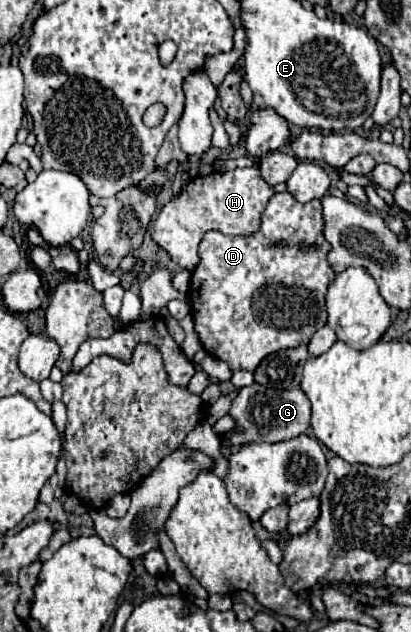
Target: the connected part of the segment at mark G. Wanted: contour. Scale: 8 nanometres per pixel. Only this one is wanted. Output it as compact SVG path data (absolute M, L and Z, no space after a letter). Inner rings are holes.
M261 384L243 386L239 388L239 394L233 398L229 408L229 416L235 420L235 428L241 428L241 432L233 432L233 436L229 436L229 448L225 448L225 444L219 448L221 456L237 452L241 444L253 444L253 442L277 444L281 440L291 440L293 436L299 436L309 428L309 414L311 414L311 404L307 396L301 392L301 388L275 390Z

